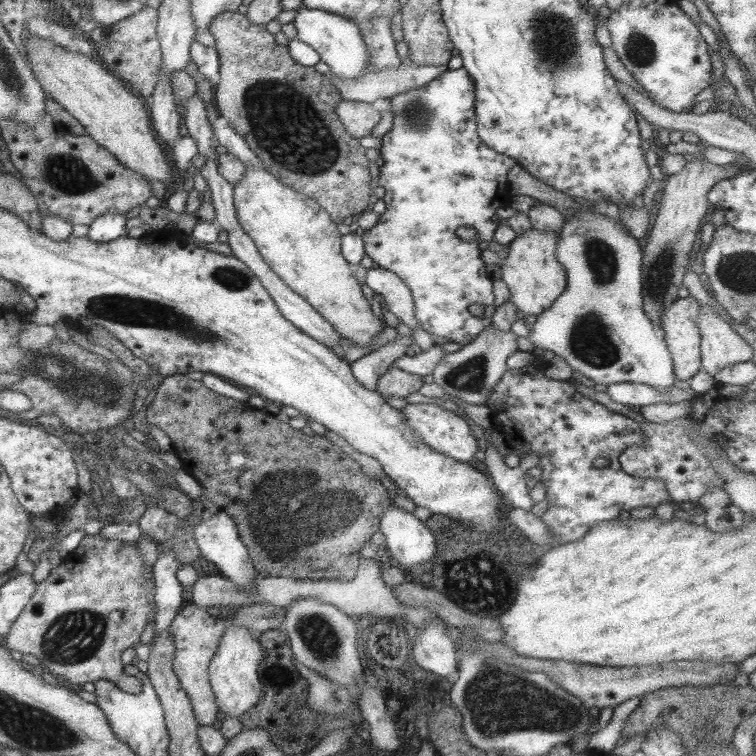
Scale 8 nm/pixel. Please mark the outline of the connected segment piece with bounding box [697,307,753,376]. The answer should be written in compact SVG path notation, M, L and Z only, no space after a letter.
M700 307L700 368L714 376L723 367L749 361L753 349L711 307Z

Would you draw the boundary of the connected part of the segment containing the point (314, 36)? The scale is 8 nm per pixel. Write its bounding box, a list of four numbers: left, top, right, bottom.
[291,7,369,80]

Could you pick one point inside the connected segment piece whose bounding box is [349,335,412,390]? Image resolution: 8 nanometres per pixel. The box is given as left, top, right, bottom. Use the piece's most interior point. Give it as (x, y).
(367, 369)

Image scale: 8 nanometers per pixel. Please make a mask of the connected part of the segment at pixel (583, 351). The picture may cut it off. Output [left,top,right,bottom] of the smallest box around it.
[527,206,674,392]

